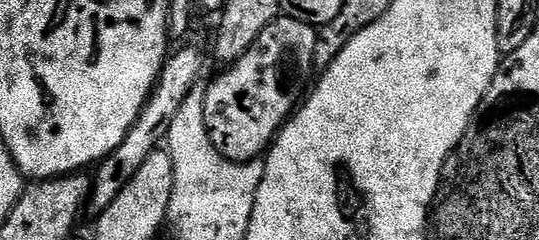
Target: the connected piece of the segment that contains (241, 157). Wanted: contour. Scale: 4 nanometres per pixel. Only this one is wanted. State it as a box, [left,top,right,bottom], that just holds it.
[204,17,318,163]

